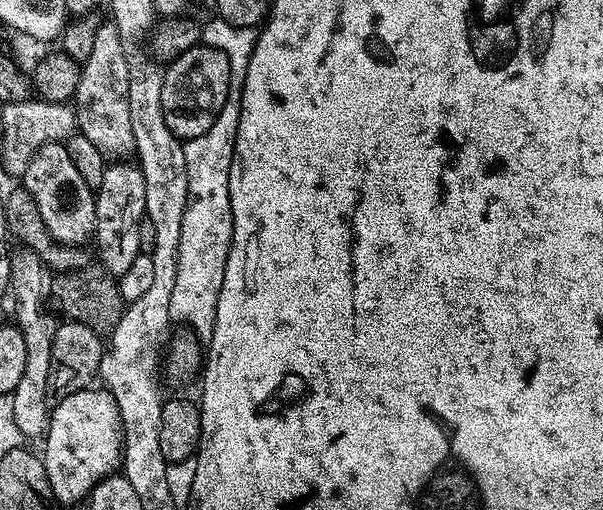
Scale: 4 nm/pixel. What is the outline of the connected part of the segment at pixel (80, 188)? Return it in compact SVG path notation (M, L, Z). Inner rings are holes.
M62 142L47 143L38 148L21 176L21 185L31 193L45 229L53 239L70 245L81 245L88 236L90 238L96 232L94 190L76 172Z

